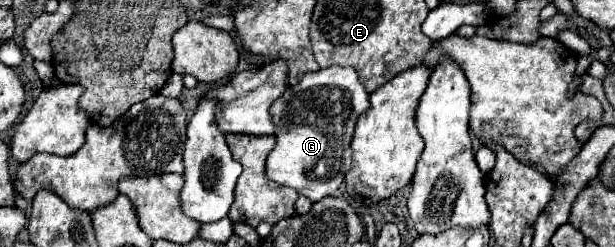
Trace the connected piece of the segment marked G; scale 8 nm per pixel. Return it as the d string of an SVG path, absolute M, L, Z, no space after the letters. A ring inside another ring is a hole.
M333 65L315 73L305 73L299 83L291 85L281 99L271 105L277 143L267 155L265 175L277 185L295 189L313 203L335 195L343 185L345 171L351 167L355 123L367 109L369 95L357 77L357 71Z

